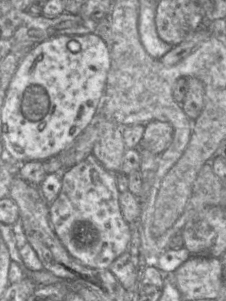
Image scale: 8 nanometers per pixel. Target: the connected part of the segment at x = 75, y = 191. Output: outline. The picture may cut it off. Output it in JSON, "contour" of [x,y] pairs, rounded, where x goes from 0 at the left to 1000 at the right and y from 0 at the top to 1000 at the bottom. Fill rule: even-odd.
{"contour":[[[412,512],[385,518],[372,532],[341,542],[319,558],[292,565],[274,578],[270,635],[248,664],[217,678],[221,738],[239,771],[248,774],[283,821],[296,827],[301,841],[363,880],[416,894],[478,894],[487,880],[504,870],[504,864],[513,864],[531,847],[566,834],[566,821],[580,797],[580,754],[540,718],[527,681],[527,648],[531,635],[513,605],[513,578],[491,575],[487,568],[465,561]]]}

